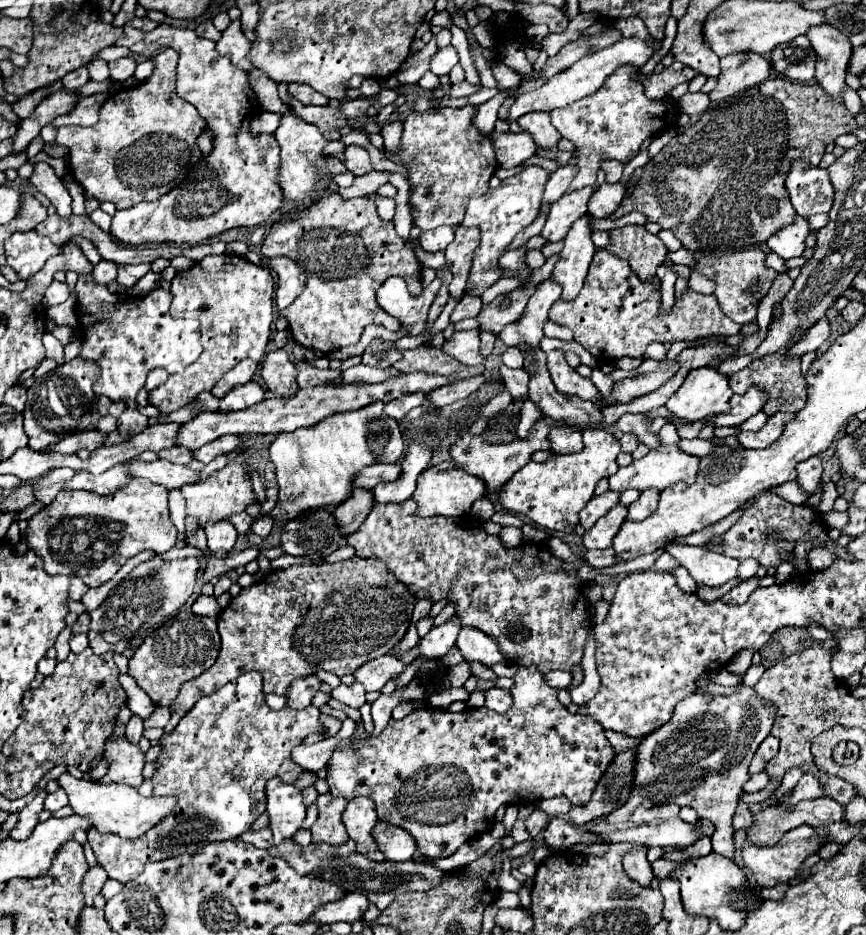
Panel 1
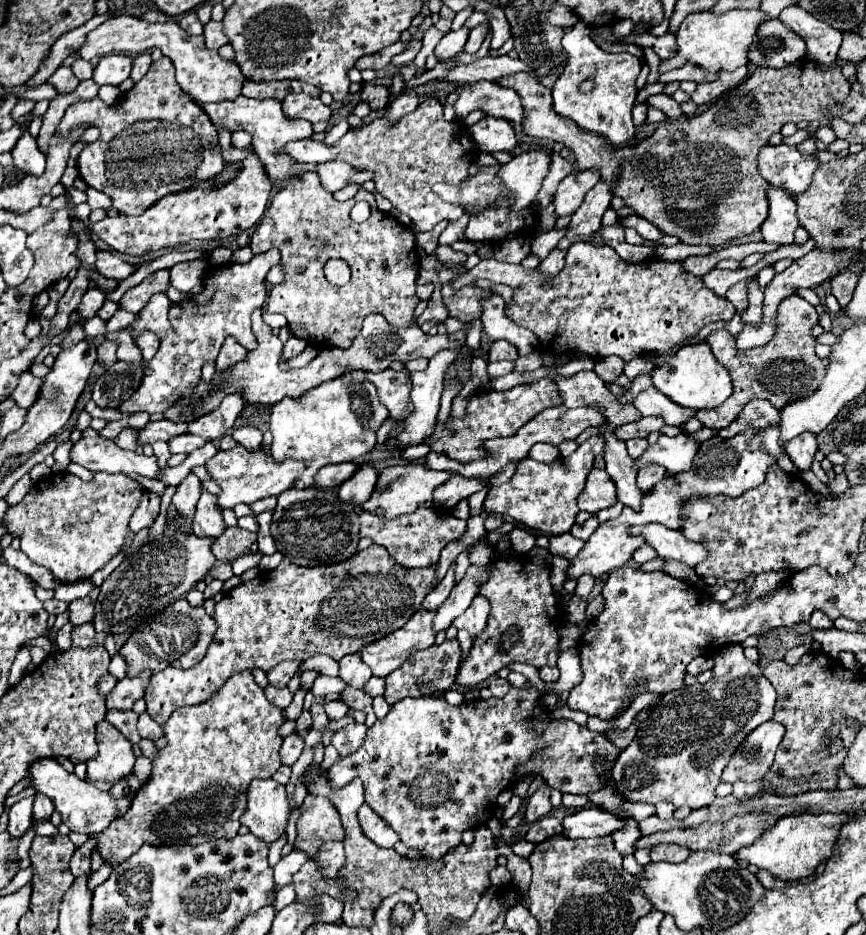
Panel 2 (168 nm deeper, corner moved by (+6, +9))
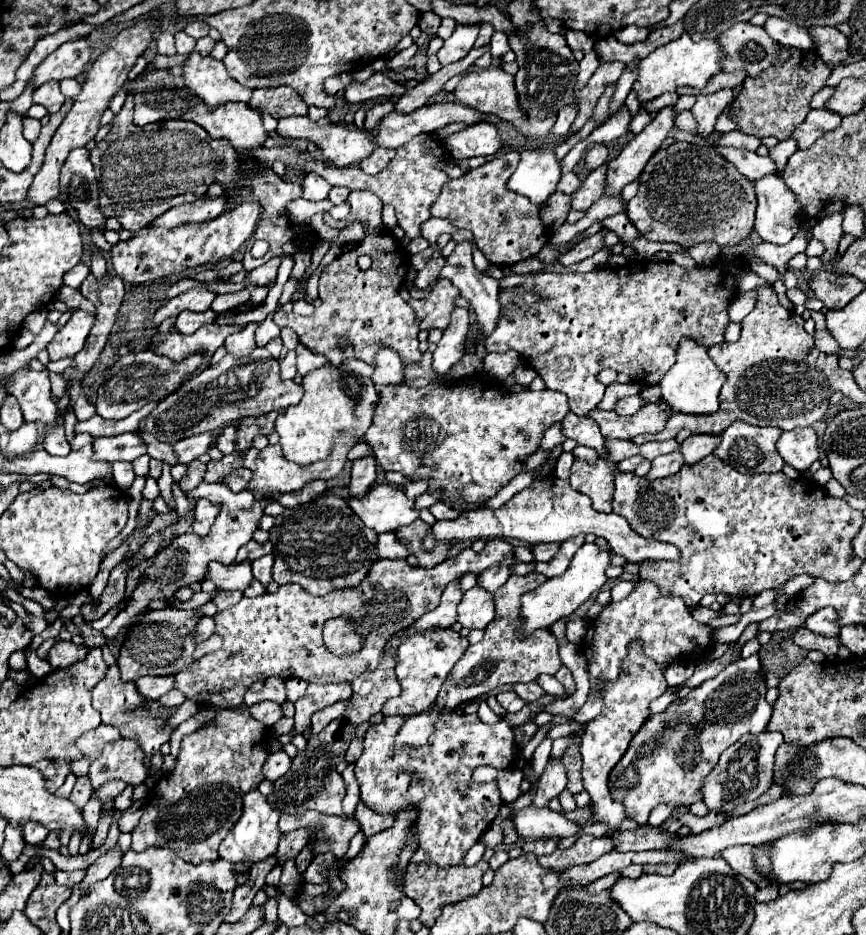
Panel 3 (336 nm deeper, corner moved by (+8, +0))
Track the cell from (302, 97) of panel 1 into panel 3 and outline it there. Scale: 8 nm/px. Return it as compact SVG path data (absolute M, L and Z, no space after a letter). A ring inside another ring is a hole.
M274 87L274 89L256 89L250 101L250 107L264 109L272 117L292 117L292 115L306 115L308 105L300 99L292 87Z

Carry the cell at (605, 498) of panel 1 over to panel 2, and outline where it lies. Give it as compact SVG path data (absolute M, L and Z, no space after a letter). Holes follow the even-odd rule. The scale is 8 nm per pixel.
M596 470L588 474L586 488L578 496L578 508L586 510L590 514L596 514L602 508L608 508L616 504L616 490L612 478L606 474L606 470Z

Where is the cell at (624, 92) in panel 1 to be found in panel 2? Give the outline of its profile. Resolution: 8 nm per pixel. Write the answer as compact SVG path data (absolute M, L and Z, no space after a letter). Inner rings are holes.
M578 20L576 26L562 38L562 46L568 52L568 64L552 88L554 112L558 116L574 120L582 130L600 134L614 148L620 148L624 144L630 144L636 132L632 124L632 108L638 94L636 78L640 74L640 60L628 52L604 52L584 32L588 32L588 24L584 20ZM584 80L594 82L594 88L590 92L580 90L580 84Z

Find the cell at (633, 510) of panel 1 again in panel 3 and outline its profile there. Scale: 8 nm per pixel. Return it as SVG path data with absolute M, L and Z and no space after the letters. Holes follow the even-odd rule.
M680 451L668 453L668 455L660 455L652 461L652 469L646 475L646 479L660 479L660 477L668 477L674 475L676 471L680 471L680 467L684 465L684 457Z

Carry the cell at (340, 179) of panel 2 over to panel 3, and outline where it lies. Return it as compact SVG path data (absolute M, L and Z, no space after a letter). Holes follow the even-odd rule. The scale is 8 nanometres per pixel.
M308 173L302 181L302 197L308 201L326 199L330 189L332 189L332 185L324 177L320 177L318 173Z

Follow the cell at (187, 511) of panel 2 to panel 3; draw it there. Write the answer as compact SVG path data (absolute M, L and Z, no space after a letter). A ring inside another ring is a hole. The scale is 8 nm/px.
M192 461L192 463L188 465L186 475L178 481L178 485L182 487L182 491L192 491L198 483L202 483L204 473L206 473L206 465L200 463L200 461Z

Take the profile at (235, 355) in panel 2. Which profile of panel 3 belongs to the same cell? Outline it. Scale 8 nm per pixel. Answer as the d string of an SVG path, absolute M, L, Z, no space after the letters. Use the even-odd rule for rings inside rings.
M248 323L240 333L234 333L226 339L224 347L228 349L230 355L234 357L244 357L244 355L250 355L254 349L256 349L256 343L254 343L254 331L256 331L256 323Z

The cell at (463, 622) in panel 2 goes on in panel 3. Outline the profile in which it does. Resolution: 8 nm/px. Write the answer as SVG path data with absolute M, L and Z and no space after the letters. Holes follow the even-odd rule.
M474 587L464 593L458 605L458 621L466 629L484 629L494 619L494 597L482 587Z

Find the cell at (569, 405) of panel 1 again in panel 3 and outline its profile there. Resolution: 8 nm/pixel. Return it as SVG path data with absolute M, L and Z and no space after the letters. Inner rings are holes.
M462 241L456 245L452 255L446 259L446 265L440 277L450 279L458 287L460 295L470 301L472 311L476 313L480 331L488 335L496 325L496 315L500 313L498 301L498 281L480 273L472 263L472 243Z

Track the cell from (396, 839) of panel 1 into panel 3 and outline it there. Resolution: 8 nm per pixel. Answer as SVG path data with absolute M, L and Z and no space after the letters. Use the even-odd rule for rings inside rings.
M360 801L358 807L356 807L356 819L358 819L358 823L360 823L360 827L362 827L362 833L364 833L366 837L370 837L370 835L374 835L374 833L380 833L380 831L392 827L392 823L394 823L394 815L376 813L376 811L372 811L370 807L366 807L362 801Z

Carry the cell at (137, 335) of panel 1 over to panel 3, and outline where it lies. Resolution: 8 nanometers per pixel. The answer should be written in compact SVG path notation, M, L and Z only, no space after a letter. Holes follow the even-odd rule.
M116 461L113 463L113 480L120 489L124 491L129 489L135 477L131 462Z

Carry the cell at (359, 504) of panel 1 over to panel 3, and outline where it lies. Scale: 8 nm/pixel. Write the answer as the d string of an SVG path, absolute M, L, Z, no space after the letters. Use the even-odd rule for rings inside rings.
M362 457L356 459L352 465L352 483L350 483L350 495L358 497L364 495L370 485L376 479L376 459L374 457Z

